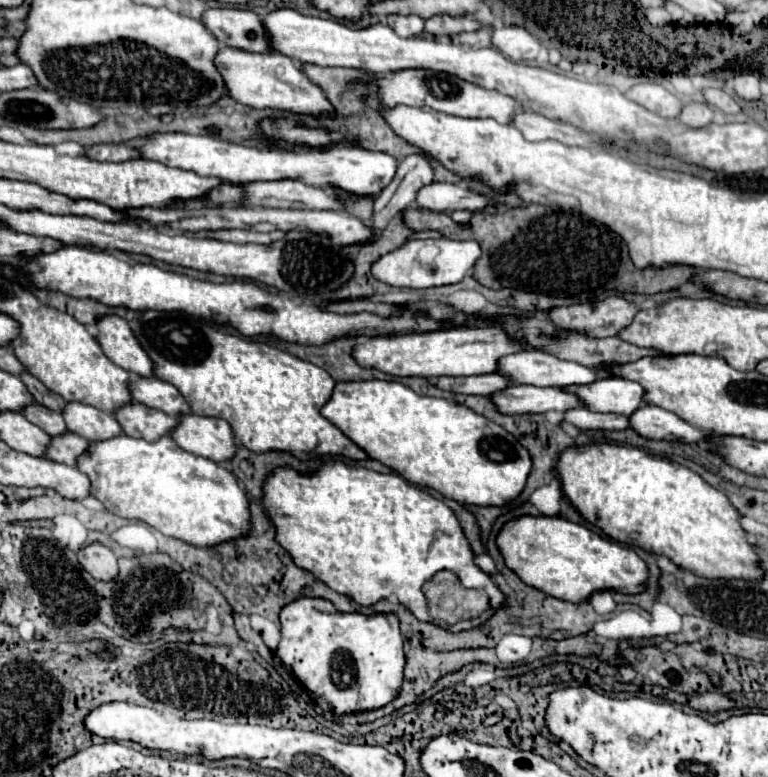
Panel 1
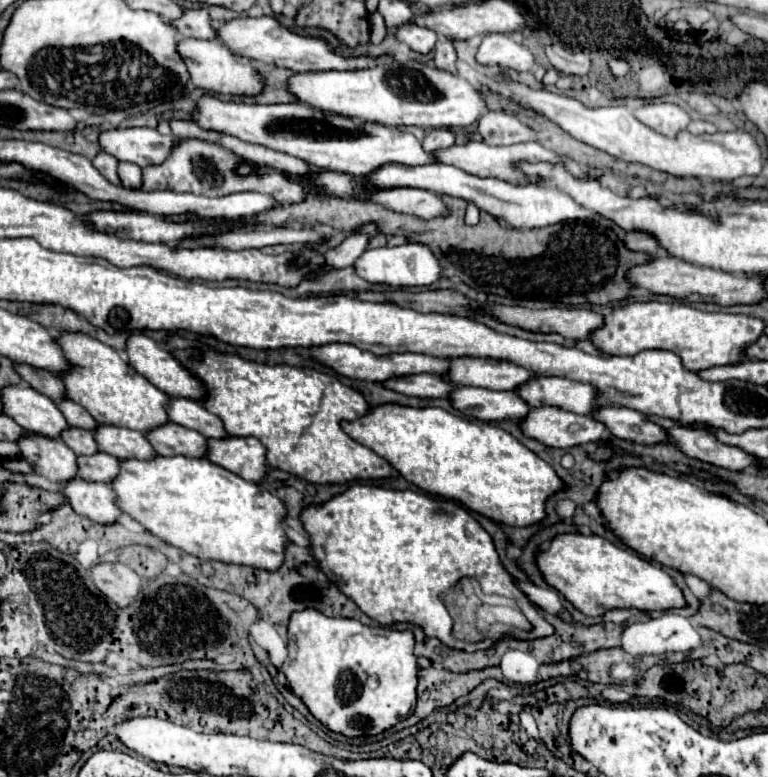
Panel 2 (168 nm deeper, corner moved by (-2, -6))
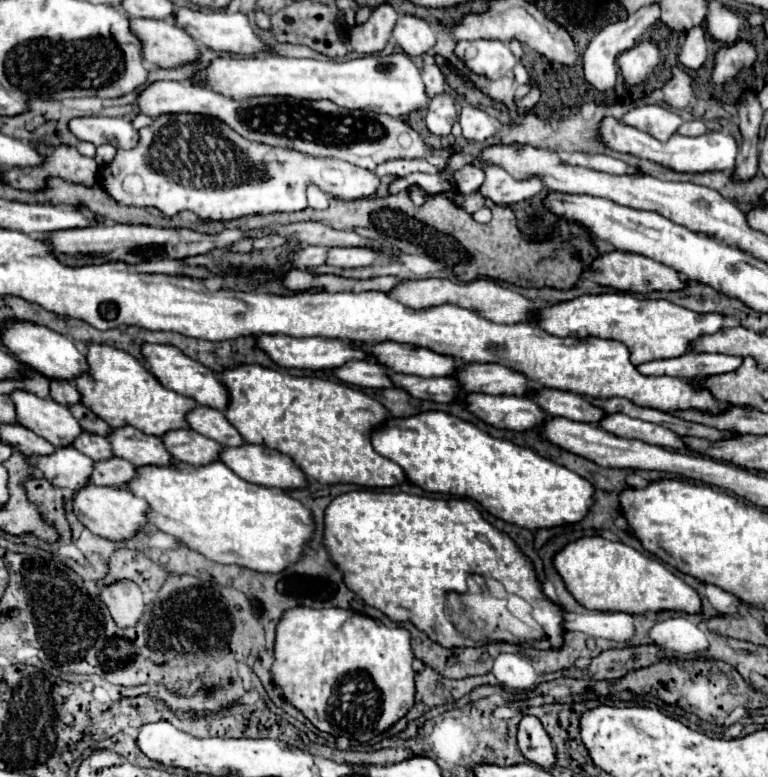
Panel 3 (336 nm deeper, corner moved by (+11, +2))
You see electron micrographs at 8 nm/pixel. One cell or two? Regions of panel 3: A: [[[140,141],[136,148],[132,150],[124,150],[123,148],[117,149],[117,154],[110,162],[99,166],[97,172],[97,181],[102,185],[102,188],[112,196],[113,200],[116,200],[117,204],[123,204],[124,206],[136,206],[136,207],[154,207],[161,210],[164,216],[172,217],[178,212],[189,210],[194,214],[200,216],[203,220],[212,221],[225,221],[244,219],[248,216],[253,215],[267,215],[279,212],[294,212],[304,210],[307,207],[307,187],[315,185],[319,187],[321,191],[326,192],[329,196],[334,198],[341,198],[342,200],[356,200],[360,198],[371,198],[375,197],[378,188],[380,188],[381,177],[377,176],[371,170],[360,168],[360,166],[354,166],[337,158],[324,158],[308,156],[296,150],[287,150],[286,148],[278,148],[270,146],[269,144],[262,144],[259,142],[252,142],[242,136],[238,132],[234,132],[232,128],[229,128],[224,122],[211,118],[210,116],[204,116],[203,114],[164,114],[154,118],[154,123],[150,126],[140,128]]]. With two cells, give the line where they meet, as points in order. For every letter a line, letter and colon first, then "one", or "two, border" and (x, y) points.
A: one

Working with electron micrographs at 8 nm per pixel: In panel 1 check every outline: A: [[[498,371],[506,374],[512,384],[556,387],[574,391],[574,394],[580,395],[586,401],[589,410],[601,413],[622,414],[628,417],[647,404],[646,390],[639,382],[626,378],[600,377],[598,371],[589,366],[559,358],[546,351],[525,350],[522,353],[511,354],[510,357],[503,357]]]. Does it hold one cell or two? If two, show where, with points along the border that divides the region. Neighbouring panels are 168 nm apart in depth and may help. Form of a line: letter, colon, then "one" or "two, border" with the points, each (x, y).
A: two, border (600, 379), (592, 384), (570, 385), (565, 388)

